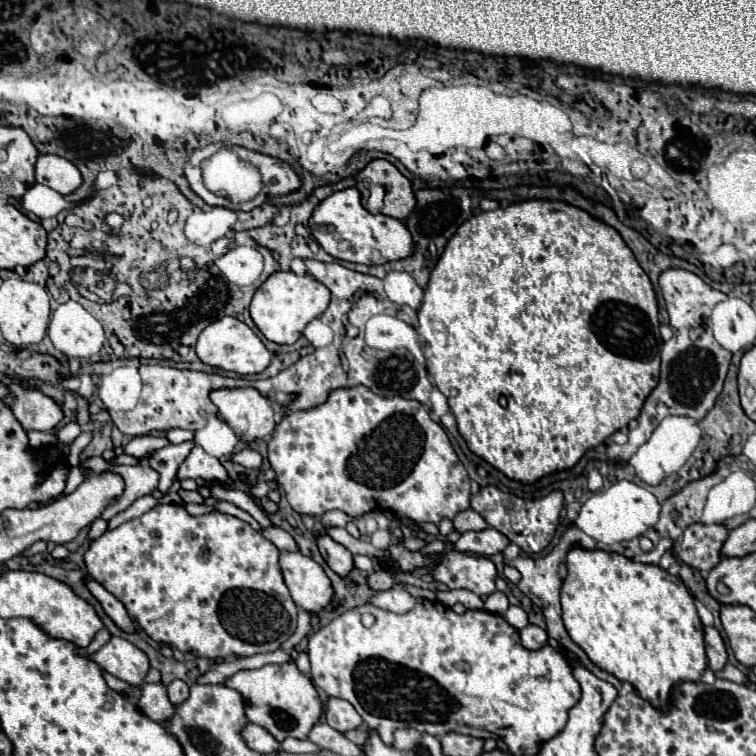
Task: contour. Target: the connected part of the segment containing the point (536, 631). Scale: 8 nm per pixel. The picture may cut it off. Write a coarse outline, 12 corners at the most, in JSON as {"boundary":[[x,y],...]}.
{"boundary":[[522,628],[522,646],[538,650],[548,642],[546,630]]}

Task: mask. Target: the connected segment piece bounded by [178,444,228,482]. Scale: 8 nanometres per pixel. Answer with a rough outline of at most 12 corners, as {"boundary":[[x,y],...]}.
{"boundary":[[198,444],[178,468],[180,480],[226,480],[220,460]]}

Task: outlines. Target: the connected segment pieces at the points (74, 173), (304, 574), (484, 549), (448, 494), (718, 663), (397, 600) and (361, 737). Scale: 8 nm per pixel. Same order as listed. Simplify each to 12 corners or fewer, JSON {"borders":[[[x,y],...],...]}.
{"borders":[[[40,154],[36,182],[60,194],[82,184],[80,170],[62,156]],[[280,552],[280,570],[294,602],[320,612],[332,586],[320,564]],[[498,530],[464,532],[460,552],[494,556],[510,540]],[[362,384],[268,442],[298,514],[438,524],[470,478],[430,410]],[[704,628],[706,658],[712,670],[722,670],[728,654],[720,632]],[[404,588],[374,594],[370,604],[408,612],[416,600]],[[361,725],[344,735],[362,747],[368,739],[369,728]]]}

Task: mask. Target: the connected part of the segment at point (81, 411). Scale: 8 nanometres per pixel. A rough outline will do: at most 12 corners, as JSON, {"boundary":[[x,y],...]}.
{"boundary":[[76,394],[78,424],[88,424],[88,400]]}

